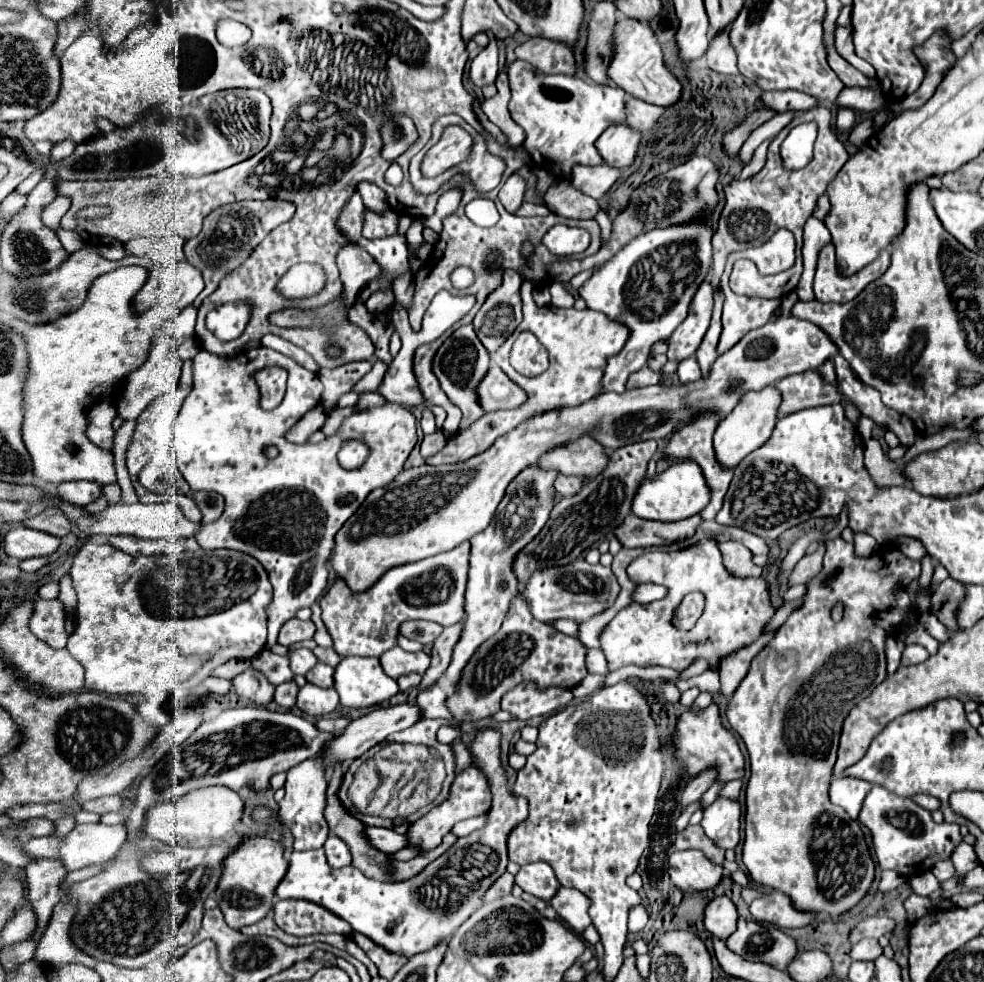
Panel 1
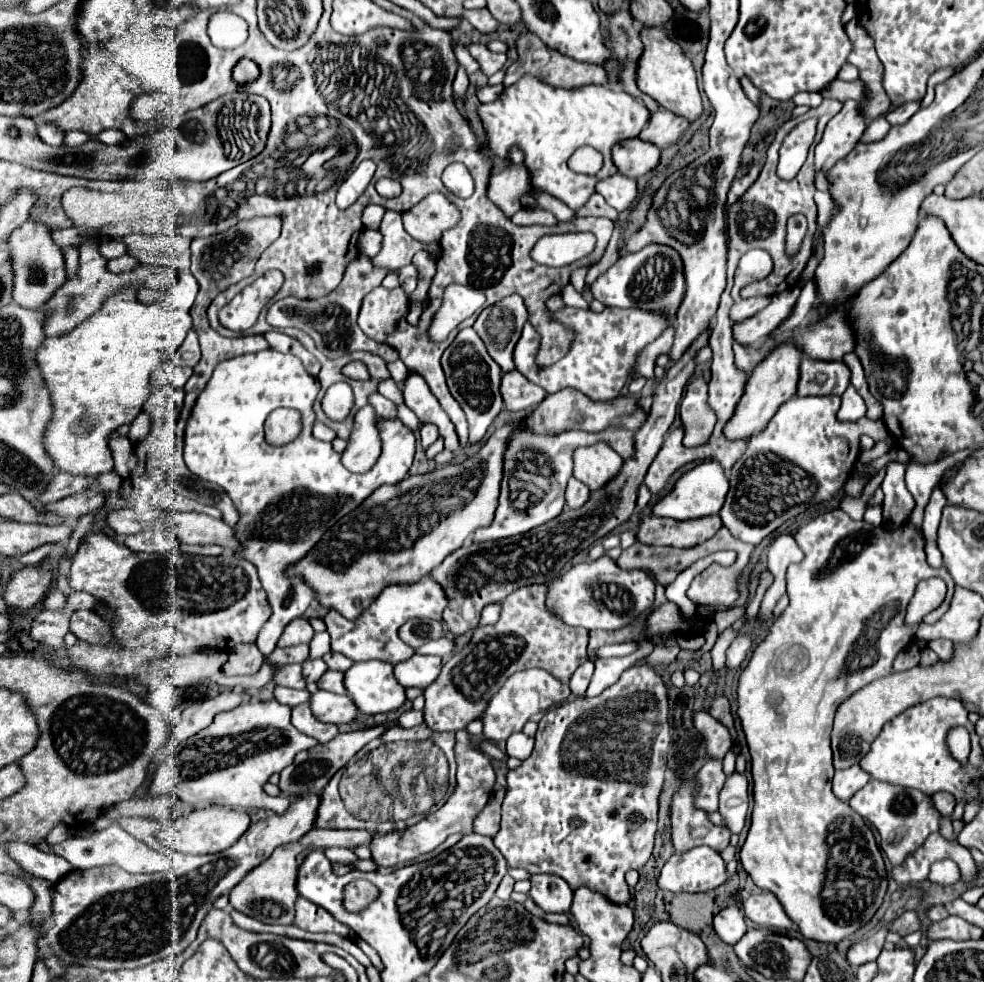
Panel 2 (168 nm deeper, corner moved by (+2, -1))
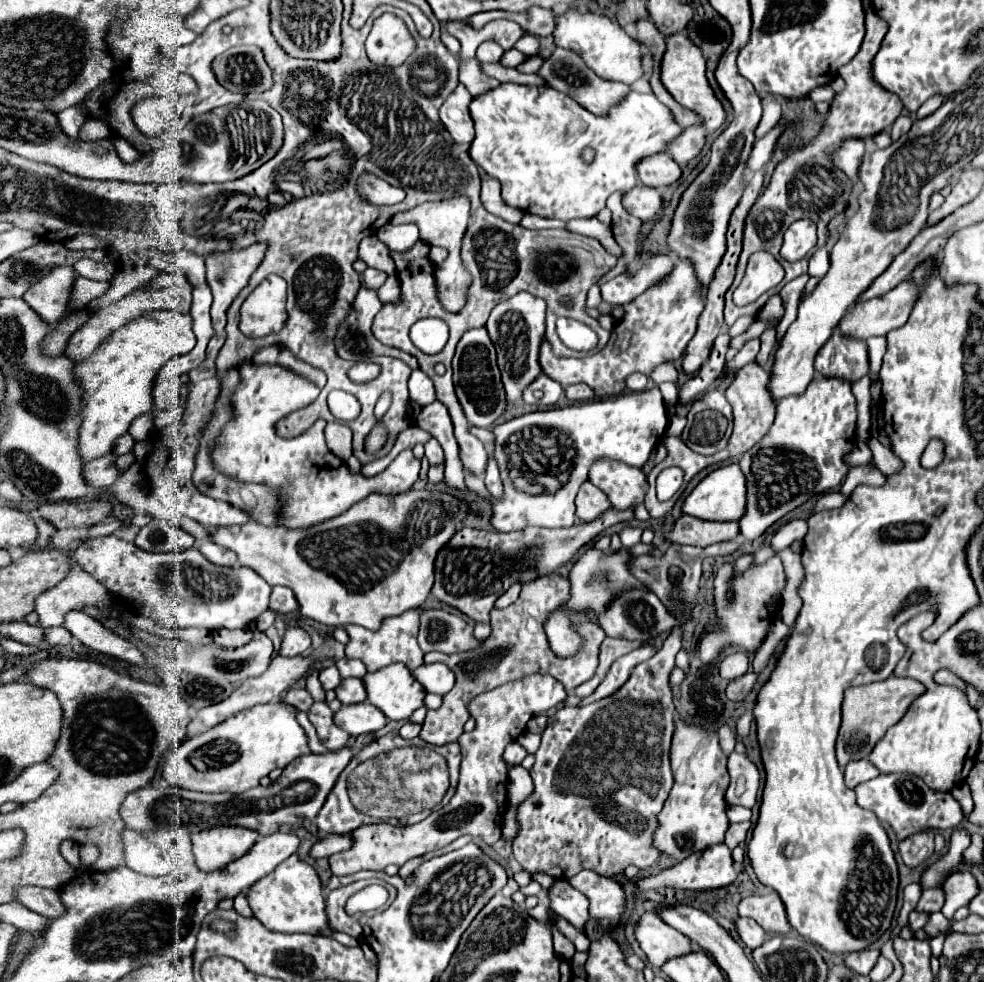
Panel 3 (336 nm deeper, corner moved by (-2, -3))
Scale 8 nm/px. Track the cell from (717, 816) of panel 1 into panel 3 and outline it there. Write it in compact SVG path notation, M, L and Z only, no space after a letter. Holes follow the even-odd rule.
M729 754L727 770L731 776L731 784L727 788L727 804L739 804L751 808L757 800L759 790L759 770L749 760L747 754Z

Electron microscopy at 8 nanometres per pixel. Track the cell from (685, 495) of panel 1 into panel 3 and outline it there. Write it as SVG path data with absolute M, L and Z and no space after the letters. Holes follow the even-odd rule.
M727 464L713 470L697 484L697 488L687 496L683 504L683 512L689 516L699 516L701 520L725 522L725 520L741 520L741 516L745 514L745 506L747 506L745 474L741 472L739 464Z

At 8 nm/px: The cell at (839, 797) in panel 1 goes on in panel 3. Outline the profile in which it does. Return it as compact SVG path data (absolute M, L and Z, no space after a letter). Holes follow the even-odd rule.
M857 760L845 766L845 784L849 788L855 788L857 784L867 782L875 776L879 776L879 770L869 760Z

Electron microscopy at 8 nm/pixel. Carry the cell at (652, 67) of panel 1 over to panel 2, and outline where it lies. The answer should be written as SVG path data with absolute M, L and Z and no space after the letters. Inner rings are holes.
M641 26L639 36L643 42L643 54L637 62L637 72L635 80L641 92L649 94L661 108L675 112L677 116L683 116L687 120L695 120L703 112L699 88L697 88L697 78L691 60L683 54L679 44L667 38L665 30L661 26Z

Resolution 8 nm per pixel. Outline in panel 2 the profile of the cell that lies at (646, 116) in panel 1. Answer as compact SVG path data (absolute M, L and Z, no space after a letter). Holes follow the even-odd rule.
M655 110L651 112L649 116L649 122L647 126L641 130L639 138L641 140L647 140L659 148L665 148L669 144L673 144L689 126L689 120L669 112L669 110Z

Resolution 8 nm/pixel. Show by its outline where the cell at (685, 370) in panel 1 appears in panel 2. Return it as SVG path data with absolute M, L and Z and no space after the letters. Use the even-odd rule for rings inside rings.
M701 374L693 376L691 382L687 384L679 414L681 414L681 422L685 430L683 444L699 446L707 442L715 426L715 414L707 406L707 382Z

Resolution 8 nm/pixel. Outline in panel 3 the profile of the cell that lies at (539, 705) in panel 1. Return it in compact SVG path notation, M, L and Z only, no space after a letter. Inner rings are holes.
M527 676L523 680L513 680L491 692L475 696L468 704L469 714L475 720L475 728L461 734L459 738L463 766L453 800L431 812L425 820L411 826L391 826L387 822L381 822L355 828L349 834L353 840L351 848L329 858L331 872L335 876L349 876L359 870L385 870L389 864L403 866L407 860L435 852L465 834L479 838L487 846L493 846L501 836L501 818L506 810L509 766L503 760L503 750L509 742L525 732L525 726L533 716L557 706L565 700L565 696L565 688L553 676Z

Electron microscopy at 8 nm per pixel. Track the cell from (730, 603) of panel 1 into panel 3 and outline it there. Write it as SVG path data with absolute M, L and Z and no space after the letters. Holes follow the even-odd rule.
M643 644L643 646L639 646L637 650L633 650L633 652L625 654L625 656L621 656L617 662L613 662L613 666L611 666L607 678L597 686L597 690L595 690L591 696L587 696L585 700L581 700L579 706L587 706L587 704L591 704L591 702L595 702L595 700L601 700L601 698L607 698L607 696L615 694L615 692L627 682L627 678L631 676L631 670L633 670L637 664L649 660L653 654L655 654L655 648L653 648L651 644Z

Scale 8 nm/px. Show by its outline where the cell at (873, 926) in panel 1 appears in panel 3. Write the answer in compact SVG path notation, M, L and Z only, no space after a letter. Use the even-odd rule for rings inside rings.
M935 912L935 914L931 914L931 918L929 918L927 926L925 926L925 932L929 936L937 936L937 934L943 934L943 932L949 934L951 932L951 924L953 924L953 920L945 918L941 912Z

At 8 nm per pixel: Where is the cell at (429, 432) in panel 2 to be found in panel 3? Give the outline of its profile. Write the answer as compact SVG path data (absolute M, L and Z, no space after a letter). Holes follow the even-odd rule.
M433 438L425 444L425 456L427 456L427 460L429 460L431 466L439 466L439 464L445 462L445 458L443 458L443 450L439 448L439 442L435 442Z

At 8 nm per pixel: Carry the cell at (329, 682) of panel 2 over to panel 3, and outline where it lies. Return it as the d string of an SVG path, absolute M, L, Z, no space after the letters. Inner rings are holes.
M345 678L343 684L335 690L337 698L347 706L347 704L359 704L367 700L367 690L363 680L359 678Z

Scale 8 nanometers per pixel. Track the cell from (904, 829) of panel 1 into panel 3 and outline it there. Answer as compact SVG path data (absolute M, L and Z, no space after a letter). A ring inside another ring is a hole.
M901 772L879 774L877 778L859 784L855 788L855 792L857 792L857 804L875 812L879 816L879 820L891 824L893 830L897 832L899 840L903 840L915 832L929 830L929 828L933 828L933 830L951 828L953 830L963 820L963 810L949 792L931 790L923 782L923 778L919 778L915 774L901 774Z

